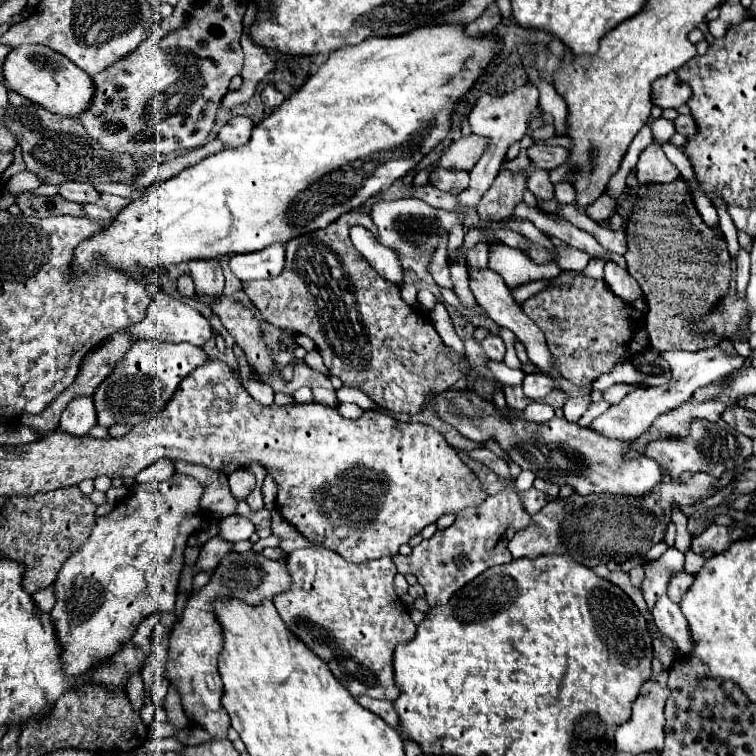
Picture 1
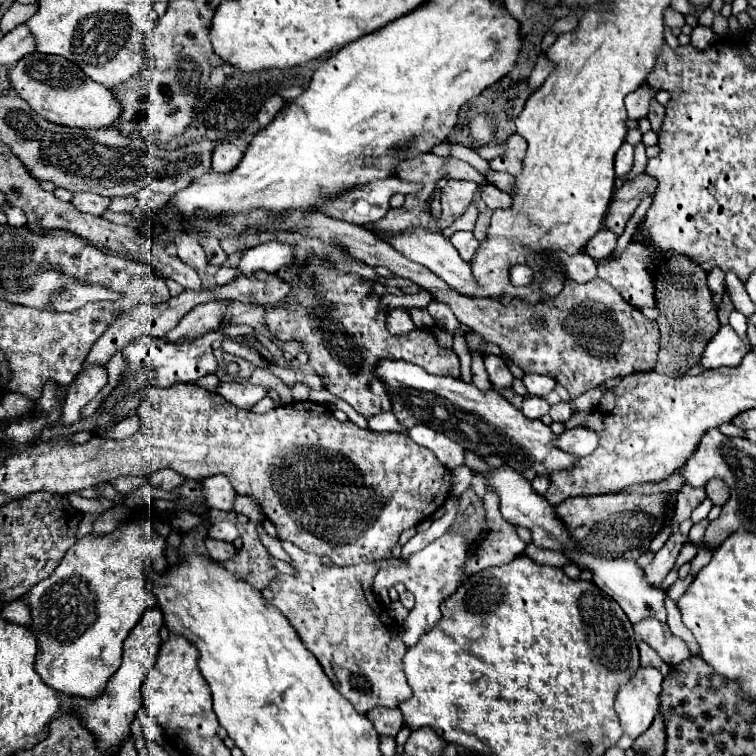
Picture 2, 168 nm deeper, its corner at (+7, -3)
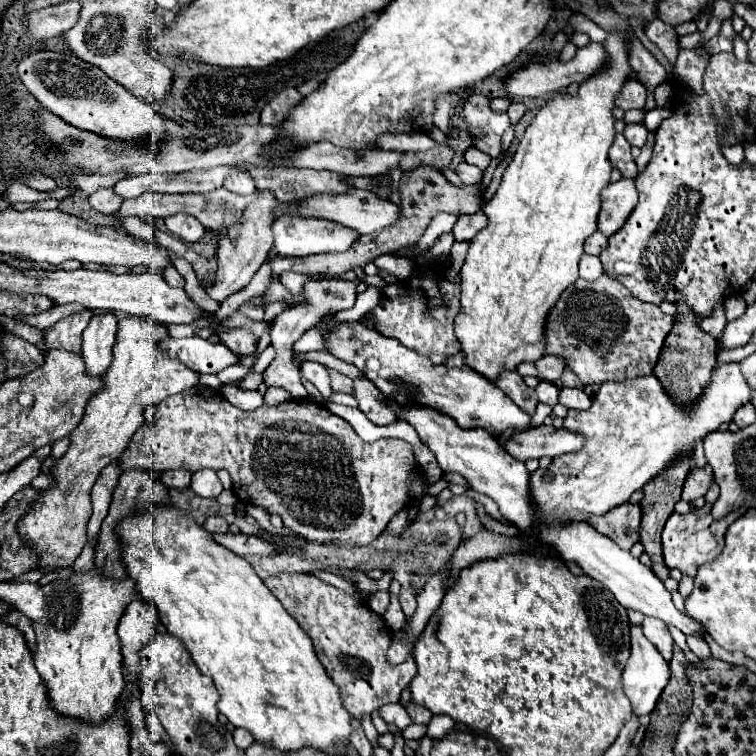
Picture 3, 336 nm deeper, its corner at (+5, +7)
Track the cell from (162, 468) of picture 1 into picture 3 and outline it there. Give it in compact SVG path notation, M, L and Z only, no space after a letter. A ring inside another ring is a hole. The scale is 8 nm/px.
M168 470L162 474L162 482L168 488L188 488L190 486L190 478L192 474L188 470Z

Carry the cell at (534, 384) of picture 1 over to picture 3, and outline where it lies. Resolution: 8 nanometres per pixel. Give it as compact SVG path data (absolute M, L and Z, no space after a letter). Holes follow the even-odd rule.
M546 354L544 358L540 358L536 362L536 368L538 372L546 378L546 380L556 380L562 376L562 370L564 370L564 362L560 358L554 358L552 354Z

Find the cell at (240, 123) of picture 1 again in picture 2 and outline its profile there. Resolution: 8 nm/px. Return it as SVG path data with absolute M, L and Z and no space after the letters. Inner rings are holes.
M218 142L212 152L212 170L214 172L230 172L242 158L242 148L234 142Z

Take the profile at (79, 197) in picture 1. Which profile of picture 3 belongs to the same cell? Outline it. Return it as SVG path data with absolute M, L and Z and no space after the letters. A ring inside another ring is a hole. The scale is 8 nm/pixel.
M102 188L102 190L94 192L94 194L90 194L88 202L90 202L90 206L94 210L98 210L102 214L114 214L120 208L122 198L118 194L114 194L112 188Z

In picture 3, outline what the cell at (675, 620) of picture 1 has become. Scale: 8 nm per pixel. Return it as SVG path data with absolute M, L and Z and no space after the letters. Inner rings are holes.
M646 616L644 622L642 622L642 628L644 628L644 634L646 638L656 646L656 650L662 654L662 658L666 662L672 660L672 636L666 628L666 624L658 618L652 618L652 616Z

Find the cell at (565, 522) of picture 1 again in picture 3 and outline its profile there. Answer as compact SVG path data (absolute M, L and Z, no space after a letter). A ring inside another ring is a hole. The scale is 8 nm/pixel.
M626 502L626 504L618 506L616 510L610 510L604 516L596 516L592 520L592 526L600 534L616 540L616 544L622 550L630 550L638 542L640 518L642 518L640 506Z

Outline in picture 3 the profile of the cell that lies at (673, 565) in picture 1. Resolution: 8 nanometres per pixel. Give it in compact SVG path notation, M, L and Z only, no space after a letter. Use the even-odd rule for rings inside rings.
M744 506L742 510L734 510L730 512L728 516L720 518L720 520L714 520L710 514L706 516L696 516L694 512L688 512L688 514L678 514L674 512L664 530L662 530L662 546L664 546L664 562L668 568L678 568L684 576L696 576L696 570L712 560L714 556L718 556L722 552L722 546L724 546L724 534L726 534L726 528L736 520L740 518L744 512L748 510L748 506Z

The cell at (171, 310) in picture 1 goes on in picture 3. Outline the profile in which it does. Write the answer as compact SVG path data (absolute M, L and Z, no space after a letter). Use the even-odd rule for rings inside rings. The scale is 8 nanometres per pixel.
M268 190L258 192L258 198L254 202L250 202L250 206L246 206L246 210L242 212L240 226L226 226L226 228L214 230L218 236L218 248L216 248L218 267L214 286L206 290L210 298L222 302L230 294L242 290L252 280L256 270L262 266L262 262L268 256L268 250L274 244L274 236L270 230L270 224L274 224L274 220L276 220L274 202L276 202L276 196L272 192L268 192Z

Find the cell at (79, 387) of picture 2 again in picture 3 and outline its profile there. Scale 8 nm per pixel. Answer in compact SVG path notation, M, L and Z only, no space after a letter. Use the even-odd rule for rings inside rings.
M108 314L94 316L82 334L82 356L86 362L86 372L92 376L104 374L112 362L112 346L116 340L118 318Z

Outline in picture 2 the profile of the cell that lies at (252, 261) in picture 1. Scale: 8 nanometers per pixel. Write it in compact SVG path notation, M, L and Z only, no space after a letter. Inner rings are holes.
M266 242L244 252L238 262L238 272L242 276L252 276L256 272L276 272L292 262L292 250L280 242Z

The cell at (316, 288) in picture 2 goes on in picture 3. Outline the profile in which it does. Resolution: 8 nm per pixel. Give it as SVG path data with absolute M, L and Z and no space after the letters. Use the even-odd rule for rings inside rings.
M368 378L354 380L354 396L360 404L360 410L378 426L388 426L396 420L396 414L384 404L384 394Z

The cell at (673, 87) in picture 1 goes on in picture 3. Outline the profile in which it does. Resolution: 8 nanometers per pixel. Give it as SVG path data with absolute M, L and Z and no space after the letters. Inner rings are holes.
M628 80L616 98L616 106L622 110L632 110L644 108L644 104L646 104L646 88L638 80Z

